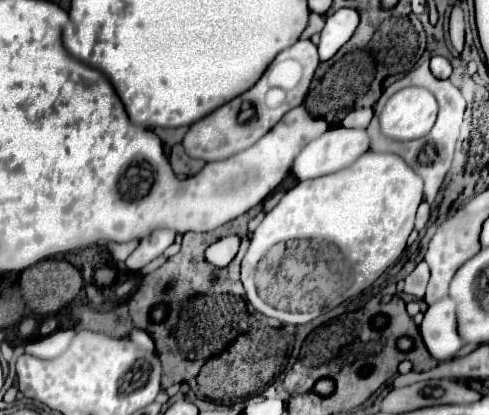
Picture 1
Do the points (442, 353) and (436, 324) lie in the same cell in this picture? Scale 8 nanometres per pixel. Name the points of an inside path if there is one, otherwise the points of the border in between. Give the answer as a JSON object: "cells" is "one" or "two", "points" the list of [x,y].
{"cells":"one","points":[[443,337]]}

